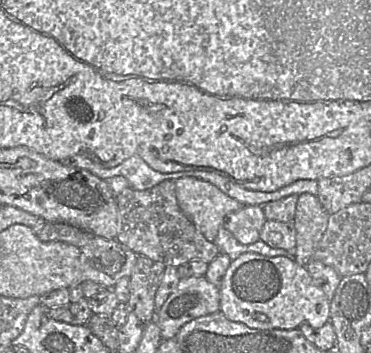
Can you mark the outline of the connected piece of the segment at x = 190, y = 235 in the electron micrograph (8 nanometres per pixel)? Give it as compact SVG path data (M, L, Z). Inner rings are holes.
M166 180L142 191L129 187L116 198L120 214L117 241L138 256L177 268L191 261L204 261L209 264L220 254L218 247L208 241L180 209L175 180Z

